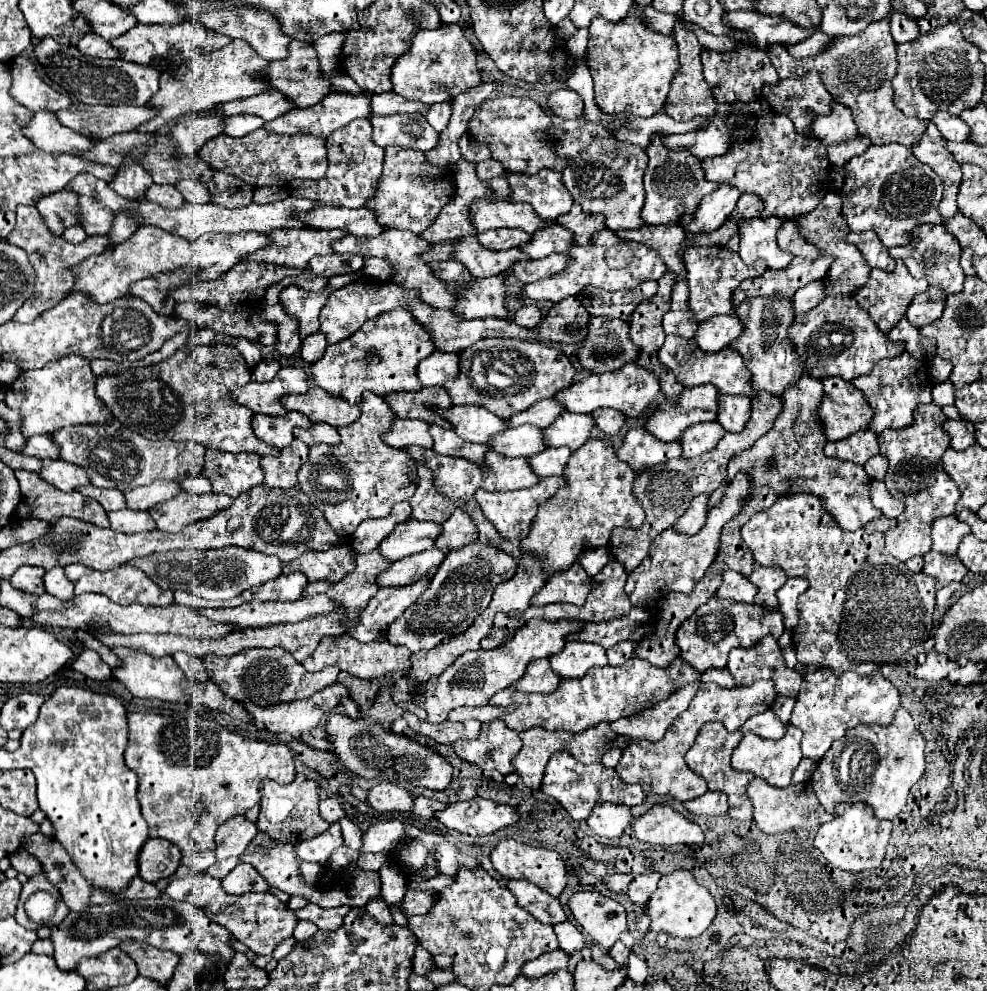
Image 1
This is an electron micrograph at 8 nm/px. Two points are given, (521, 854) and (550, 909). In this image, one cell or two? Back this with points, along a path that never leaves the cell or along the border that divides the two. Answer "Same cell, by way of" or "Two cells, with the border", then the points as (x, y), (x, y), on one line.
Two cells, with the border (508, 880), (527, 880), (528, 882), (531, 882), (532, 884), (538, 886), (538, 888), (544, 890), (544, 892), (550, 894), (550, 896), (558, 897)

